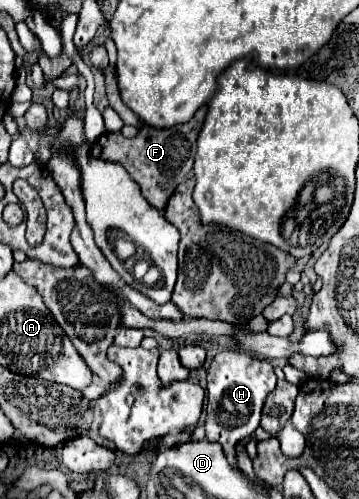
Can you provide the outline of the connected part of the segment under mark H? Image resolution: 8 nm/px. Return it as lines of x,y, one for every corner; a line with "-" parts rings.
219,352
209,370
207,370
207,438
213,442
219,442
223,446
223,452
229,460
229,464
233,468
237,468
237,460
235,460
235,446
241,438
251,436
257,426
259,426
259,418
261,418
261,408
263,402
267,398
269,392
273,392
277,386
277,376
273,372
273,366
267,360
257,360
249,354
241,354
241,352

